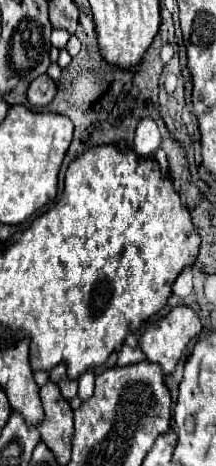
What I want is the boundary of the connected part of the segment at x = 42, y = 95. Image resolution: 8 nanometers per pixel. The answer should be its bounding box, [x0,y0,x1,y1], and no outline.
[28,74,56,106]

